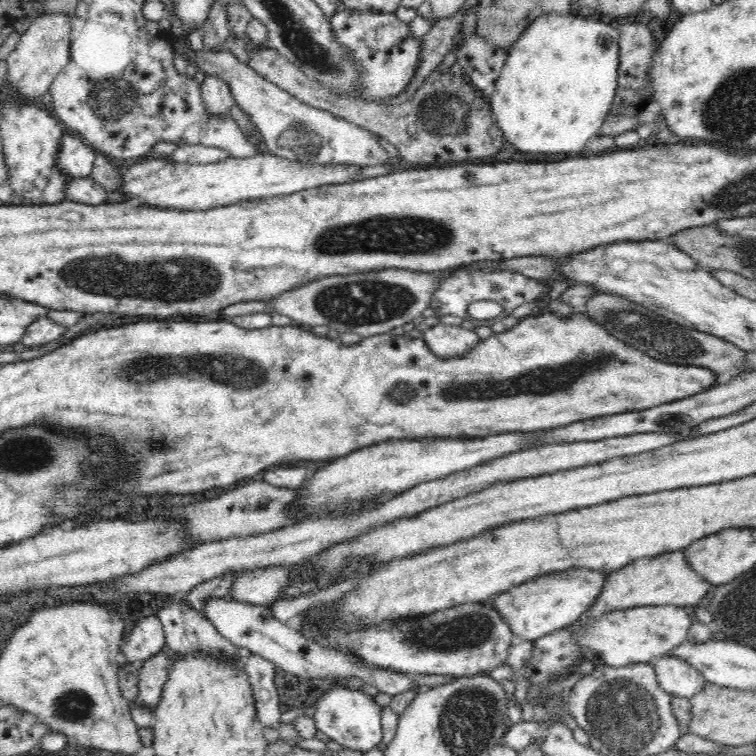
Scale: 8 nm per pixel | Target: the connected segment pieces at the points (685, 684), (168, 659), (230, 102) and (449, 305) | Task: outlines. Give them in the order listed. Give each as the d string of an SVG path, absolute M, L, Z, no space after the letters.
M673 655L656 659L653 666L660 688L672 697L691 699L707 684L696 668Z
M165 648L158 655L148 658L137 672L139 691L136 705L154 708L160 702L169 667L175 662L173 654L169 654L167 650Z
M206 76L201 84L201 97L212 117L228 117L235 104L230 87L217 76Z
M458 268L456 272L450 272L450 274L442 276L440 286L432 294L430 307L435 310L436 316L452 314L460 316L463 320L469 320L474 326L490 326L494 319L476 320L468 314L468 307L472 302L493 300L503 308L500 316L512 315L514 308L518 308L526 302L537 301L544 286L545 281L533 279L511 270L496 270L495 268L490 268L490 270L460 270Z

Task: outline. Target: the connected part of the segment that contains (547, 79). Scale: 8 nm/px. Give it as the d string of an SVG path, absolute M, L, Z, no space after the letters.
M572 12L568 14L544 13L524 30L521 37L507 52L507 59L502 67L500 76L496 79L494 92L492 96L487 98L488 102L490 102L495 122L499 125L500 131L503 133L511 152L518 152L518 150L520 152L546 152L546 154L554 154L554 152L580 152L591 138L598 136L602 124L608 118L618 88L619 42L620 31L617 29L616 23L608 18L592 15L585 17Z

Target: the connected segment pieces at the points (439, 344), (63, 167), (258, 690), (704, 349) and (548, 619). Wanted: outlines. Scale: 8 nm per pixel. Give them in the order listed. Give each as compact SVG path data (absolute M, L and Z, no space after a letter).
M439 323L423 331L423 339L437 357L459 357L471 351L480 342L480 337L461 325Z
M65 133L62 136L56 165L66 180L91 177L94 159L98 153L78 138Z
M251 653L243 668L252 687L260 724L262 724L262 727L277 729L282 723L282 710L280 710L280 696L274 683L276 666L266 658Z
M596 293L585 302L585 313L612 336L619 338L625 347L641 350L656 360L677 365L706 367L716 374L730 372L732 377L748 371L743 368L743 362L747 357L745 350L718 336L682 326L662 316L660 312L648 310L627 298Z
M572 567L532 578L486 604L495 608L514 635L524 641L534 642L576 623L596 603L605 583L606 574L600 571Z

